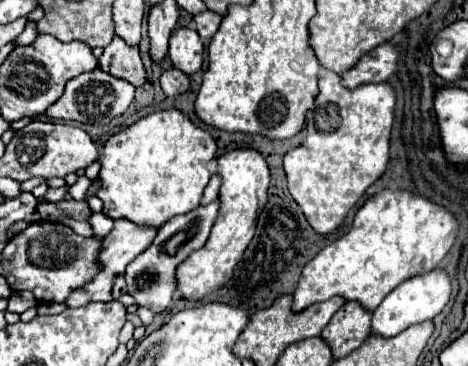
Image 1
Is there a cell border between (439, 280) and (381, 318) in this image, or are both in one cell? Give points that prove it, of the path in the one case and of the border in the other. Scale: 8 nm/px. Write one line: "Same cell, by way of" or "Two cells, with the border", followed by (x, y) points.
Same cell, by way of (420, 295), (393, 324)

